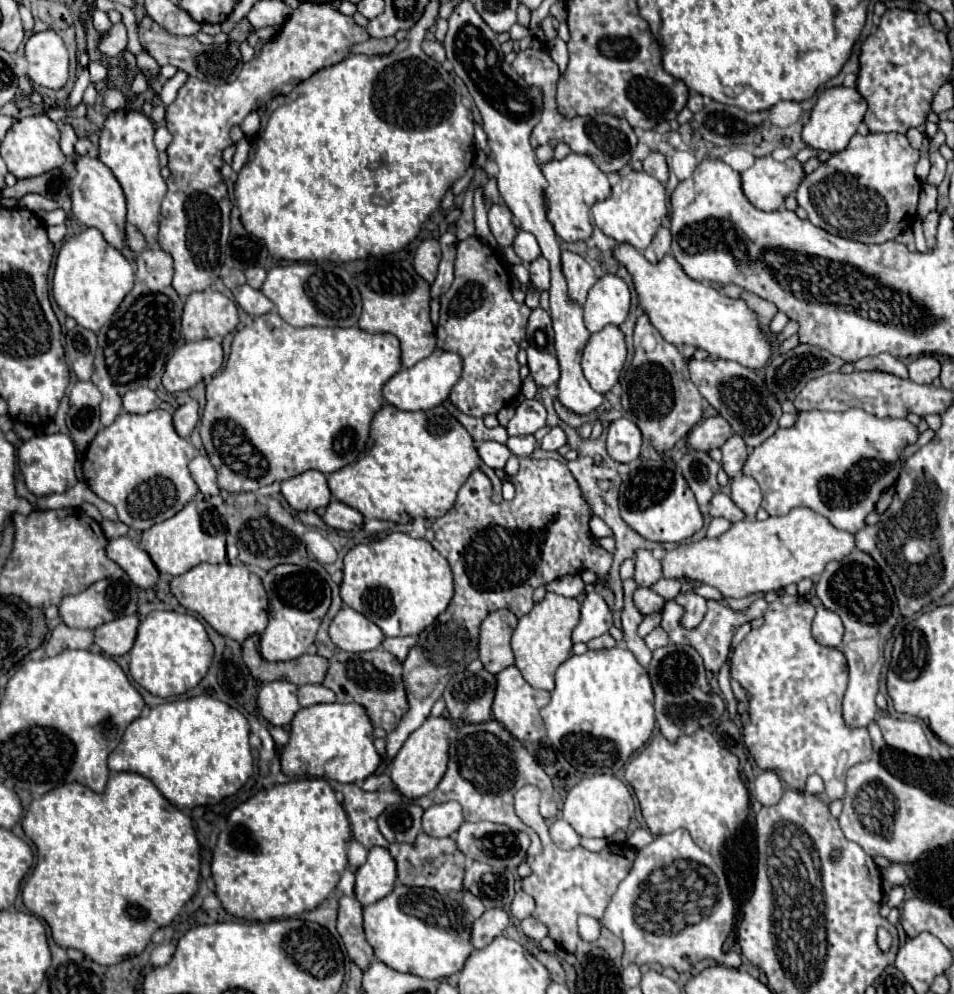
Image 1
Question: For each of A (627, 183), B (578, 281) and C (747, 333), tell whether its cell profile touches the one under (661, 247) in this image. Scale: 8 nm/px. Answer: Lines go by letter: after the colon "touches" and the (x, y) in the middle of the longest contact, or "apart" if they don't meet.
A: touches (652, 237)
B: apart
C: touches (653, 261)

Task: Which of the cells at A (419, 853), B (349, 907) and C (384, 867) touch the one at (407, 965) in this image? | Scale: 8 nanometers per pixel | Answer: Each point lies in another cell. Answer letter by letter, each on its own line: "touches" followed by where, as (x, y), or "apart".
A: touches (422, 887)
B: touches (364, 933)
C: touches (381, 897)

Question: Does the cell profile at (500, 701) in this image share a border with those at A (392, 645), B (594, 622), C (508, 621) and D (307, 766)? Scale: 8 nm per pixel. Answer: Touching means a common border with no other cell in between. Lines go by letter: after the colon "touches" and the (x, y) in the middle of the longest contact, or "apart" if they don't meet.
A: apart
B: apart
C: touches (504, 668)
D: apart

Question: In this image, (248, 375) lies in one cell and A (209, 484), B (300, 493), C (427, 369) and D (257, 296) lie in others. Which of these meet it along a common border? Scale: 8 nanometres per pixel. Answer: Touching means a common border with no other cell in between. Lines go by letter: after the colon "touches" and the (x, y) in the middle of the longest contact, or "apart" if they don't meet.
A: touches (214, 469)
B: touches (304, 471)
C: touches (386, 382)
D: touches (264, 313)

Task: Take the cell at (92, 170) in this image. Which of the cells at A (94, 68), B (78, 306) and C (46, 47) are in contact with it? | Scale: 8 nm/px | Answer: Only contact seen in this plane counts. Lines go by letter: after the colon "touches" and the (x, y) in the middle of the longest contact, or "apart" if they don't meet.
A: apart
B: touches (108, 242)
C: apart

